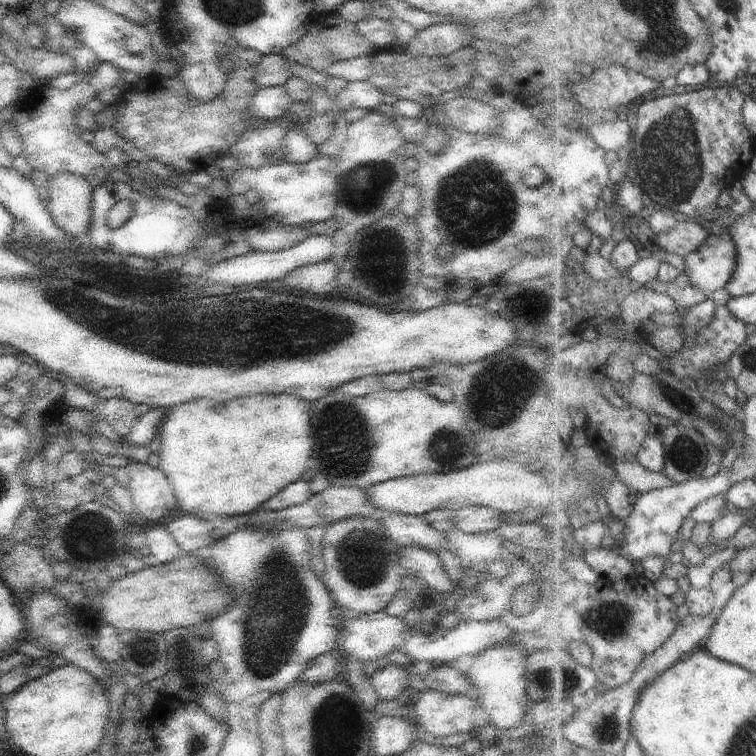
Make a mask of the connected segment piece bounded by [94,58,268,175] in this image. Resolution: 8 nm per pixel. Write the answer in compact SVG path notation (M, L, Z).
M234 58L234 70L228 75L224 91L212 101L198 103L178 78L168 81L156 72L146 81L136 80L115 104L106 105L102 112L94 114L97 130L100 126L110 126L121 138L143 150L150 160L158 160L180 175L215 170L222 156L230 153L250 126L268 122L250 117L247 112L260 88L255 77L255 64Z

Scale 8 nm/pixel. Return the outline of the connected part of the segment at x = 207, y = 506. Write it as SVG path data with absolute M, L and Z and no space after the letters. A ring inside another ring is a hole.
M254 394L222 404L208 397L182 402L166 411L166 420L155 448L161 458L159 467L172 484L178 508L186 515L228 523L233 517L251 514L266 500L300 480L312 458L313 434L310 432L310 404L296 394Z

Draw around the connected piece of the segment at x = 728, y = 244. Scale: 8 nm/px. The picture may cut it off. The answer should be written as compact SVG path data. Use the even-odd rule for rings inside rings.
M726 233L711 235L702 248L685 256L686 275L690 284L704 297L712 298L714 292L728 285L738 268L736 240Z

